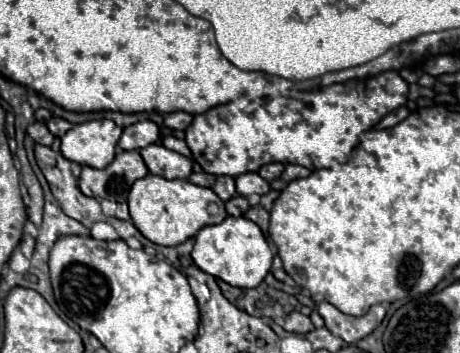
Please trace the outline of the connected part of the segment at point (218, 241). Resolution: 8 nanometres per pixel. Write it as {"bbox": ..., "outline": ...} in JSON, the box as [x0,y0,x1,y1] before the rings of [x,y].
{"bbox":[191,215,273,289],"outline":[[[229,215],[223,223],[203,227],[195,235],[195,247],[193,247],[191,257],[201,271],[205,271],[217,279],[223,279],[225,283],[229,283],[233,287],[249,289],[249,287],[257,287],[265,279],[265,275],[271,271],[273,253],[265,241],[261,229],[253,221],[249,221],[245,217]]]}

